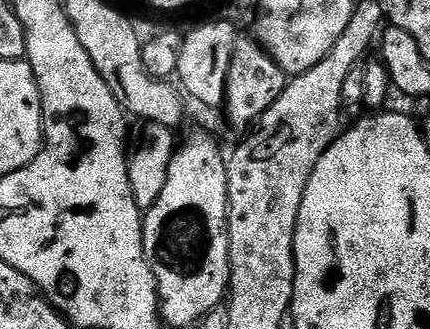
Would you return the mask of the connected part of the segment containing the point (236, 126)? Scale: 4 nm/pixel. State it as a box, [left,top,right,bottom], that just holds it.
[221,32,289,135]

